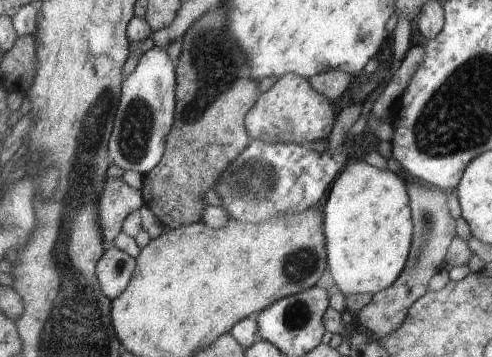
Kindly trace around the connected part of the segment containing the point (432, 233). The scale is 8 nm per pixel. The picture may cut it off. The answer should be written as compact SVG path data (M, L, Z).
M411 180L408 194L413 194L412 221L417 222L417 234L412 234L408 262L392 285L376 292L372 296L371 302L358 311L360 324L368 332L375 334L377 338L396 331L408 317L409 307L429 291L427 284L441 270L443 260L447 256L447 248L450 248L449 244L457 234L455 220L449 216L447 194L443 192L443 189L427 186L419 180Z

